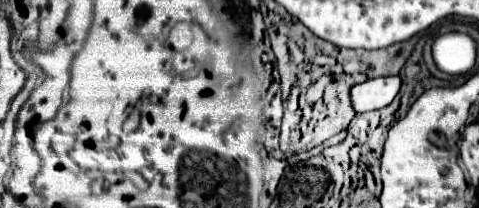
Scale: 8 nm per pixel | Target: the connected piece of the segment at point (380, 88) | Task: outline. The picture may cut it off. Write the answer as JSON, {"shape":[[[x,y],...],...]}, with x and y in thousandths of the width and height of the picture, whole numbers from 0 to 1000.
{"shape":[[[793,365],[743,404],[735,423],[735,500],[743,538],[772,538],[810,510],[839,413],[835,365]]]}

